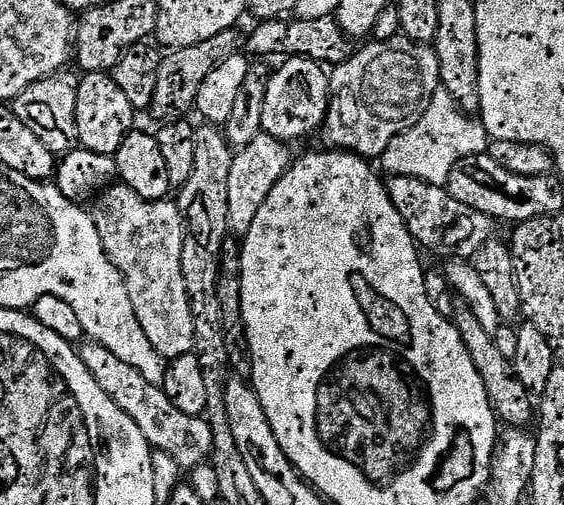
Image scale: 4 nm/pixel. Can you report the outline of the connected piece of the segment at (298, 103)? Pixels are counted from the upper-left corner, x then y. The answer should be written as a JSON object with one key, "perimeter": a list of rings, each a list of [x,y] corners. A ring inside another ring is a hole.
{"perimeter":[[[288,57],[272,75],[268,87],[263,88],[262,105],[263,134],[279,139],[285,145],[292,145],[295,139],[304,139],[311,131],[325,126],[329,116],[330,87],[328,75],[315,59]]]}

